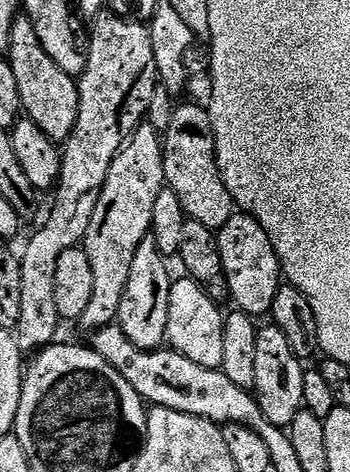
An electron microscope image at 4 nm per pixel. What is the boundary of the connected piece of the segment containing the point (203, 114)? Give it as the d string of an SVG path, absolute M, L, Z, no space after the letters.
M193 103L178 104L173 110L171 124L163 133L162 151L166 184L179 197L186 216L214 231L220 230L237 206L218 169L213 123L208 110Z

